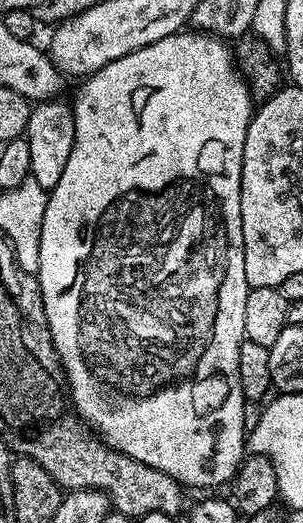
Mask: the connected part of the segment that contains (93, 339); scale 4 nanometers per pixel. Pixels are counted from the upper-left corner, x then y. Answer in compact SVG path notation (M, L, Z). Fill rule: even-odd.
M182 30L171 34L167 38L159 38L159 42L151 42L151 46L143 46L107 66L93 73L84 81L85 84L77 92L77 97L71 100L73 117L75 118L75 146L71 146L71 158L67 158L67 166L63 170L59 182L49 192L47 210L43 214L43 230L39 244L39 270L35 273L41 284L41 297L47 314L47 322L51 330L51 338L55 350L61 359L61 366L65 370L65 379L69 381L69 394L72 407L78 416L108 448L127 454L127 458L135 458L139 462L148 464L155 470L163 470L171 478L175 478L182 486L189 484L193 488L217 488L220 484L227 485L237 474L247 452L247 423L245 424L245 407L247 401L241 389L241 375L239 374L239 346L245 341L245 327L243 313L247 310L247 294L250 286L247 274L243 270L243 222L241 221L241 163L243 162L243 142L247 138L247 126L255 111L255 101L250 93L249 85L240 69L235 66L235 56L228 48L224 39L207 32L196 30ZM233 112L242 116L242 120L233 120Z

